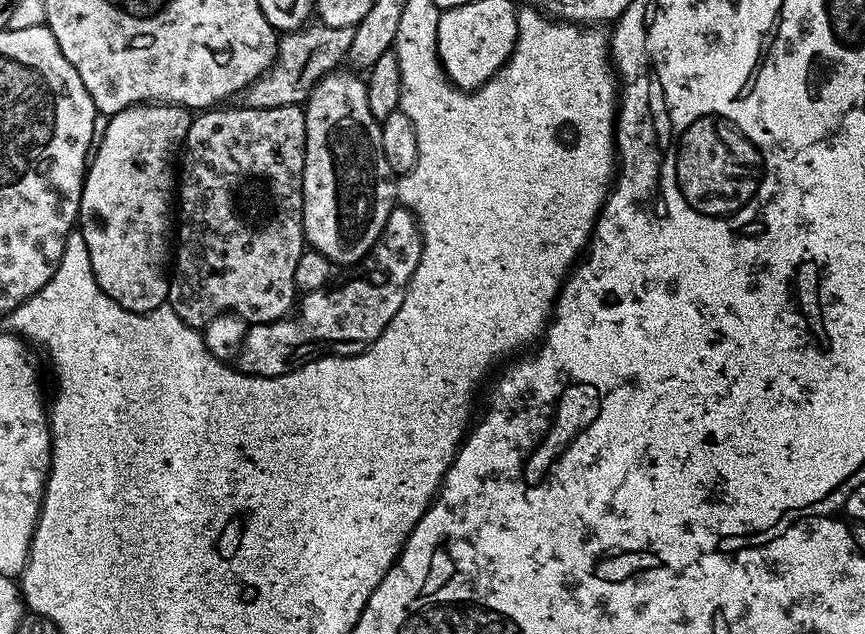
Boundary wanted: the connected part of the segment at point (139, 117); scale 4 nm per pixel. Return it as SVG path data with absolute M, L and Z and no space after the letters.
M135 104L108 117L106 134L102 134L102 138L95 145L90 156L88 171L84 178L82 198L80 199L78 231L82 234L82 238L86 238L86 250L90 250L90 266L94 270L94 278L98 282L98 286L102 286L102 290L106 294L110 294L110 298L114 298L114 302L118 302L118 306L122 306L131 312L148 313L155 308L165 307L168 298L170 276L166 269L169 267L170 253L174 248L173 241L170 242L168 239L171 236L173 239L174 236L174 189L178 184L178 157L181 155L184 139L188 137L193 119L193 113L179 104Z

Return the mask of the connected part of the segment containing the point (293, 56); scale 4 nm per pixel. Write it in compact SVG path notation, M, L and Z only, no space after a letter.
M319 22L283 33L276 45L276 57L272 65L249 88L244 89L243 107L273 108L291 104L303 105L316 83L331 72L337 71L347 61L351 41L352 29L326 26Z

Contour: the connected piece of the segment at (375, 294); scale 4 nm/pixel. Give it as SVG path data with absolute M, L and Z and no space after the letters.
M353 275L337 288L301 295L291 314L247 329L238 351L239 371L247 376L281 376L297 367L298 362L325 353L353 356L364 352L386 330L390 318L398 314L407 289L378 290L376 286L368 286L368 280Z

